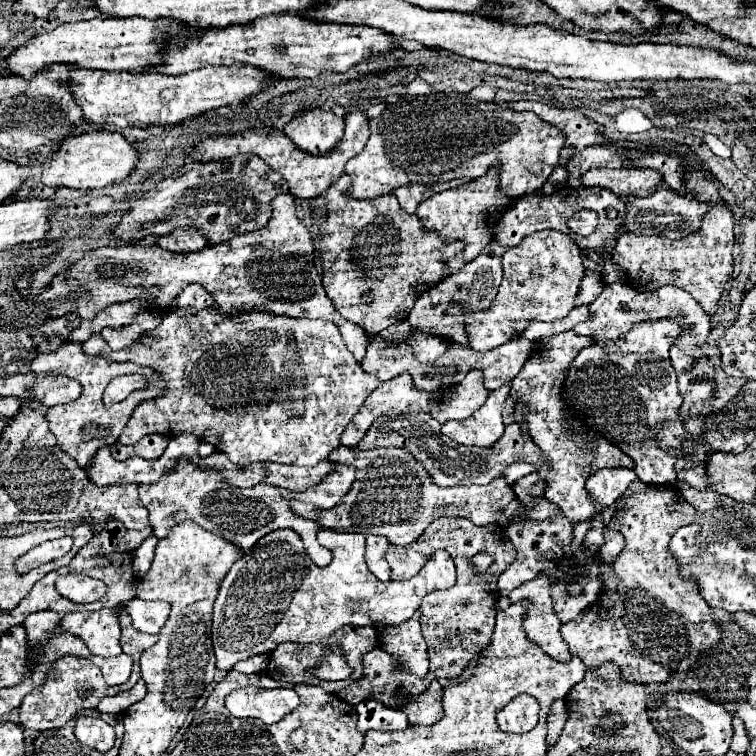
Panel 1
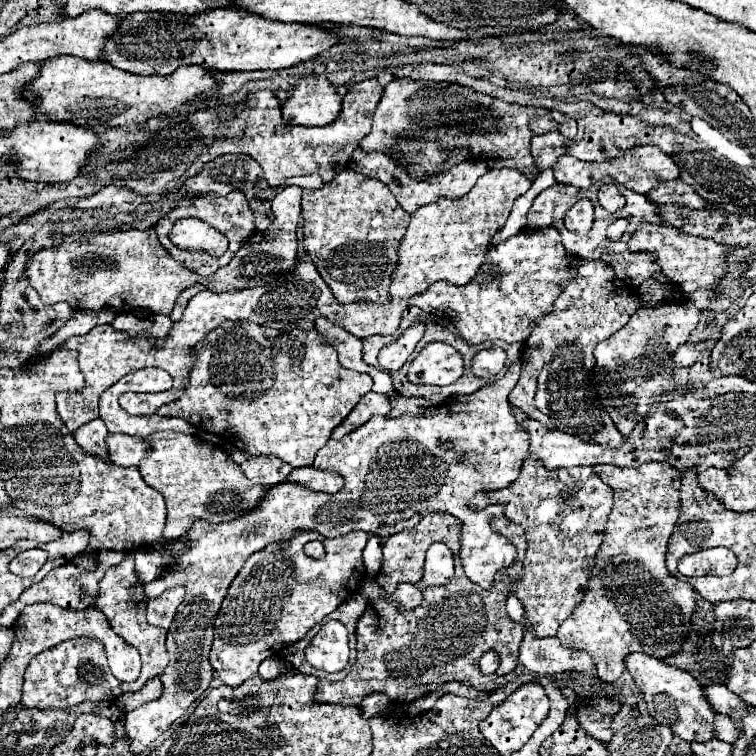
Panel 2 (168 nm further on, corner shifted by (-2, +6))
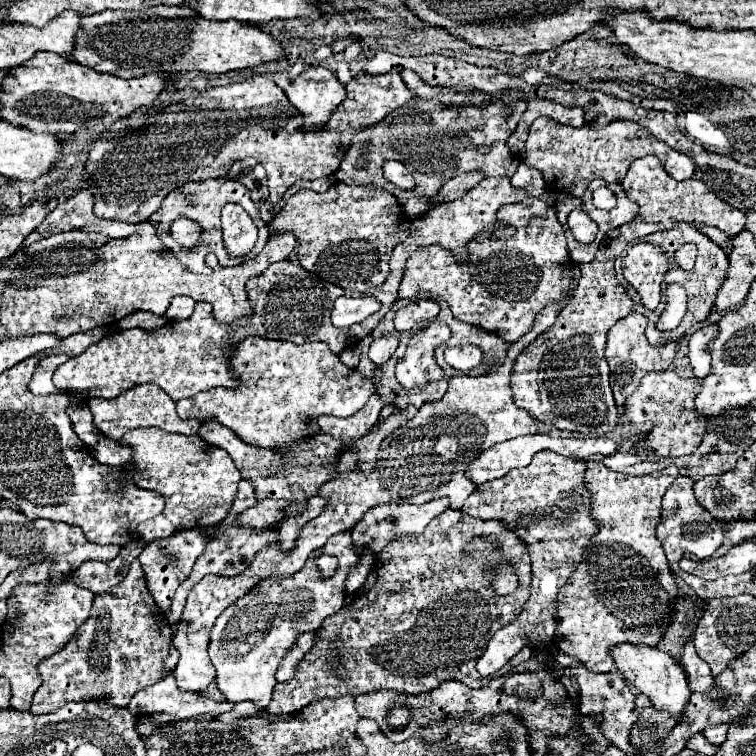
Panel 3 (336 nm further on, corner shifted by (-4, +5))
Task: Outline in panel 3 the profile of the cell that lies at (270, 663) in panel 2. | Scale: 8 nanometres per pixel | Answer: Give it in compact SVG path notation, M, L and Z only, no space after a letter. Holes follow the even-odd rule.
M251 701L236 703L233 710L217 717L224 724L238 723L240 720L253 716L258 708Z

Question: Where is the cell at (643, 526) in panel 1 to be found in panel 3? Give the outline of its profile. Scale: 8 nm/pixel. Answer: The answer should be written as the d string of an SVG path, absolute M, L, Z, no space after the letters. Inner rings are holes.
M599 463L587 465L585 483L593 495L591 515L599 521L599 533L593 537L585 561L579 563L571 581L559 593L559 625L553 643L563 653L583 661L595 673L607 673L614 668L609 654L613 645L635 639L635 633L637 637L645 633L645 645L657 647L671 625L679 587L655 529L661 523L663 495L677 477L679 469L675 465L643 477L615 473ZM627 611L643 613L631 613L631 619L627 619Z

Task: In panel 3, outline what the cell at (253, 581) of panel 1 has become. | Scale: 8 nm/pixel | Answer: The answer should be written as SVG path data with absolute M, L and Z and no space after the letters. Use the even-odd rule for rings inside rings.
M351 533L333 535L321 549L313 551L305 567L289 577L265 577L245 597L227 607L211 629L209 657L217 669L217 687L227 701L255 701L259 709L269 705L275 681L275 671L301 633L317 633L327 617L339 613L345 601L345 579L359 555L355 553ZM331 555L339 559L339 567L331 577L325 577L317 567L317 557Z

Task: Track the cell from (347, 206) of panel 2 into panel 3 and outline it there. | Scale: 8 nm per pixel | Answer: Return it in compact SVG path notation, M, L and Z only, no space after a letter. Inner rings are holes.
M335 181L325 193L301 189L269 223L273 233L283 231L283 215L291 215L289 231L297 237L297 257L303 269L341 289L373 291L389 275L389 257L395 245L409 237L409 219L397 197L375 185L347 185Z

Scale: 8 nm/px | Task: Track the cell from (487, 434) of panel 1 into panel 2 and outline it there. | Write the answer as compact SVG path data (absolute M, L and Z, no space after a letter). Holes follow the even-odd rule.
M515 360L497 382L473 394L449 396L431 412L403 414L397 418L373 416L367 424L343 436L343 440L329 440L317 452L313 466L343 478L343 488L335 494L315 492L299 482L285 480L273 486L257 508L237 520L217 526L205 520L193 522L191 530L185 534L189 550L181 554L179 564L165 570L159 580L145 584L145 595L149 599L177 584L185 586L187 594L167 634L169 666L161 674L165 684L163 696L125 716L125 730L133 754L139 754L157 740L209 688L213 622L227 588L245 560L269 544L279 546L291 540L297 530L313 530L327 538L343 536L353 530L371 534L383 524L391 526L413 514L449 512L463 522L459 558L467 578L491 590L495 584L493 576L515 562L517 550L489 526L489 516L501 516L503 506L487 506L477 512L467 506L467 500L477 492L491 492L511 484L519 476L521 464L529 454L529 434L519 428L507 400L519 380L519 368L521 362Z

